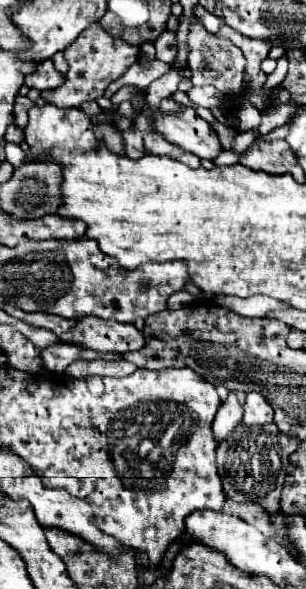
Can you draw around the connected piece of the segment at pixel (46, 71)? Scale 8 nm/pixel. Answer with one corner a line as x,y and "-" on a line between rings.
51,59
38,64
34,73
25,76
25,84
30,88
56,88
64,83
65,74
59,72

